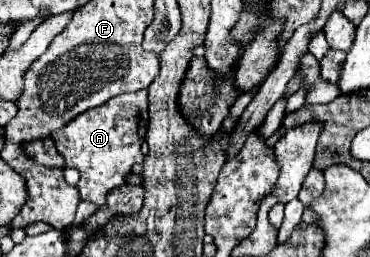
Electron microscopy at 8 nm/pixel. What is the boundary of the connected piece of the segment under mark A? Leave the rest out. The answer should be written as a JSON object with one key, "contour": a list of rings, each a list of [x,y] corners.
{"contour":[[[136,91],[128,95],[118,95],[108,103],[80,113],[64,129],[52,133],[56,149],[64,157],[66,167],[80,171],[80,181],[76,189],[82,201],[92,201],[104,205],[106,193],[112,187],[124,183],[126,173],[132,171],[134,163],[142,163],[144,155],[140,151],[148,129],[148,91]]]}

